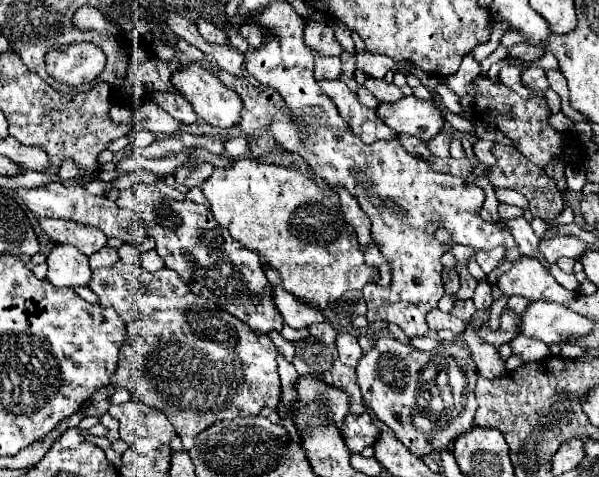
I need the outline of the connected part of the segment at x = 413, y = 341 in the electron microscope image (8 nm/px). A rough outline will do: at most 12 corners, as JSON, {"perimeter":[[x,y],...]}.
{"perimeter":[[430,336],[410,338],[416,350],[436,350],[440,342]]}

